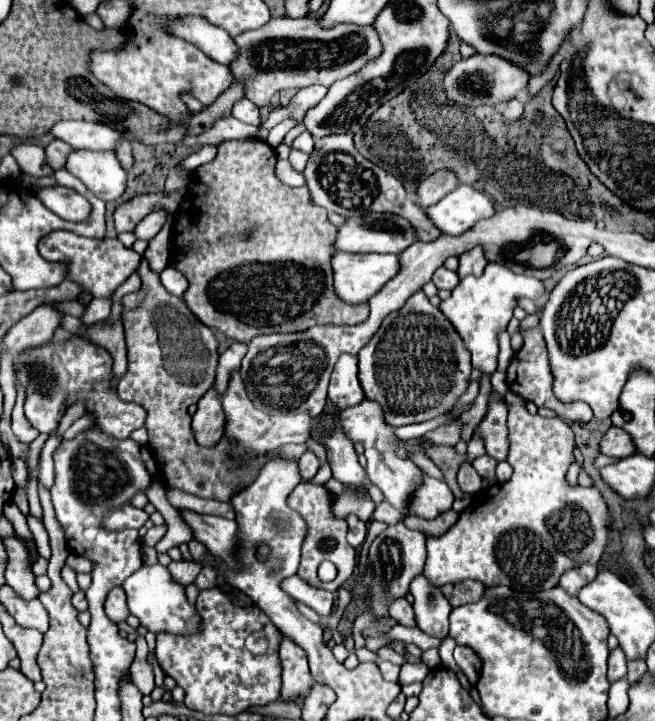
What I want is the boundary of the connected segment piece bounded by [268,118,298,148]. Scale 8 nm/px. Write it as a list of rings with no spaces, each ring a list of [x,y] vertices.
[[[284,118],[278,126],[274,126],[272,130],[270,130],[270,136],[268,136],[268,144],[272,146],[272,148],[276,148],[282,140],[284,140],[284,136],[296,126],[298,122],[296,120],[292,120],[292,118]]]

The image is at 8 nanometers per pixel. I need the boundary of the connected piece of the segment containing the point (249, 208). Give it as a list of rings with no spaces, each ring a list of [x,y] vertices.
[[[242,140],[242,142],[224,142],[218,146],[218,156],[204,164],[204,166],[198,166],[194,170],[194,182],[196,184],[202,184],[206,186],[206,190],[202,194],[194,194],[194,192],[188,192],[184,196],[184,200],[180,202],[178,206],[178,212],[176,212],[176,220],[174,220],[174,236],[172,236],[172,250],[170,250],[170,256],[172,256],[172,266],[182,272],[188,280],[188,290],[184,292],[184,300],[188,304],[188,308],[204,322],[208,324],[208,328],[214,328],[218,332],[224,332],[228,338],[232,340],[238,340],[238,342],[250,342],[254,336],[258,334],[270,334],[270,332],[298,332],[298,330],[304,330],[304,328],[310,328],[310,326],[316,326],[316,324],[360,324],[368,318],[368,304],[344,304],[336,292],[334,292],[334,278],[332,278],[332,256],[336,252],[334,248],[334,240],[336,240],[336,226],[330,224],[328,220],[328,212],[324,208],[316,208],[312,202],[310,202],[310,196],[308,196],[308,188],[306,186],[300,186],[300,188],[290,188],[286,184],[282,184],[276,174],[274,174],[274,166],[276,166],[276,154],[274,150],[264,142],[264,140]]]

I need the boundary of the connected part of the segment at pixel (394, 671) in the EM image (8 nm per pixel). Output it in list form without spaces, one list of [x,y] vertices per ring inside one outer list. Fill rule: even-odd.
[[[378,662],[378,668],[380,668],[384,680],[388,680],[388,682],[398,682],[400,666],[396,666],[396,664],[392,664],[392,662]]]

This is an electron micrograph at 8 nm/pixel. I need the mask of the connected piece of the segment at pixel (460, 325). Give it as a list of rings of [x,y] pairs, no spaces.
[[[490,262],[480,278],[466,276],[460,280],[460,284],[452,290],[452,296],[448,300],[442,300],[440,310],[448,316],[448,320],[454,324],[456,332],[460,332],[464,344],[472,352],[472,364],[474,368],[480,368],[482,372],[494,372],[496,360],[498,360],[498,334],[506,330],[514,308],[518,306],[518,298],[542,298],[546,294],[546,286],[542,280],[534,276],[514,274],[508,266]]]

